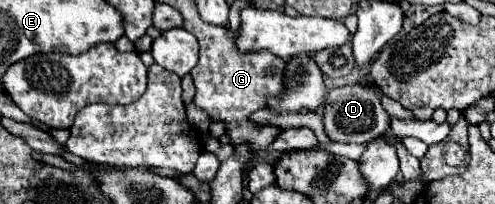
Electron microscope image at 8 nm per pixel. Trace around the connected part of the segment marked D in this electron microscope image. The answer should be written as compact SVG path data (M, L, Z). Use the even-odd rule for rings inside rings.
M360 85L352 87L334 87L326 95L322 123L324 131L332 141L340 143L368 143L370 139L376 139L378 135L384 135L390 129L390 117L380 105L380 91L376 89L364 89Z

